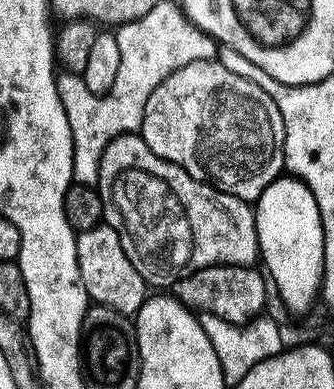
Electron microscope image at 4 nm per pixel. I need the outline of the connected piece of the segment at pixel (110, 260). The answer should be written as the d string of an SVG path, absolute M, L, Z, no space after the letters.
M101 223L92 230L79 234L76 239L76 258L80 281L89 298L97 305L114 307L114 311L118 311L124 317L135 318L142 303L150 296L150 287L144 282L142 275L138 275L138 267L130 263L118 231Z

